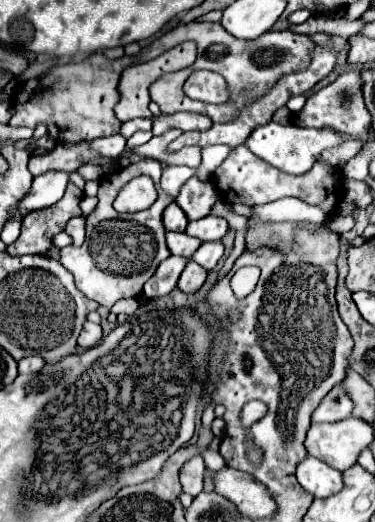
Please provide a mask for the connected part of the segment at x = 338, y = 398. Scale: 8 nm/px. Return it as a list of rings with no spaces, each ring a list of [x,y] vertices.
[[[336,385],[312,413],[312,423],[342,421],[350,417],[350,413],[352,413],[352,401],[348,401],[348,395],[344,395],[344,387]]]

